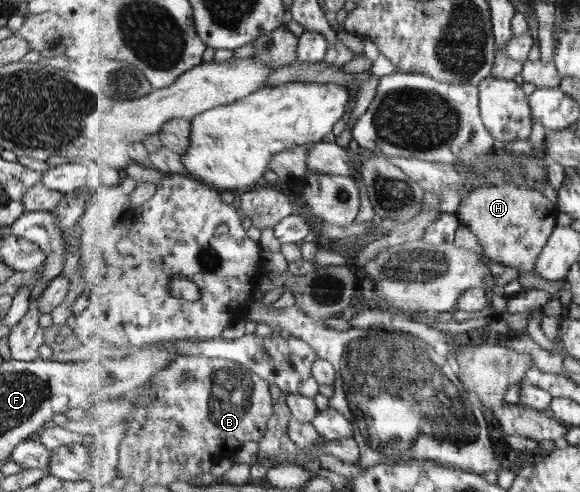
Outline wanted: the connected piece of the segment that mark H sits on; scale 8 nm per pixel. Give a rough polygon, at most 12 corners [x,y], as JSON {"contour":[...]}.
{"contour":[[478,187],[456,214],[487,256],[535,272],[559,206],[535,188]]}

